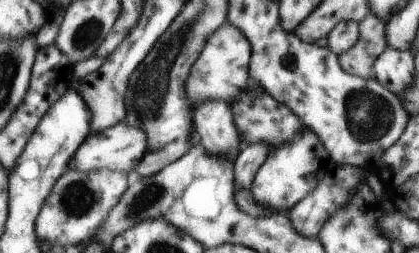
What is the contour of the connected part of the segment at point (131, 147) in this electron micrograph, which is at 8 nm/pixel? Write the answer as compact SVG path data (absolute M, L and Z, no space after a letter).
M127 122L117 123L103 132L89 134L78 146L77 152L68 163L68 168L81 172L109 169L131 175L133 170L138 167L143 155L146 154L147 147L146 131Z

